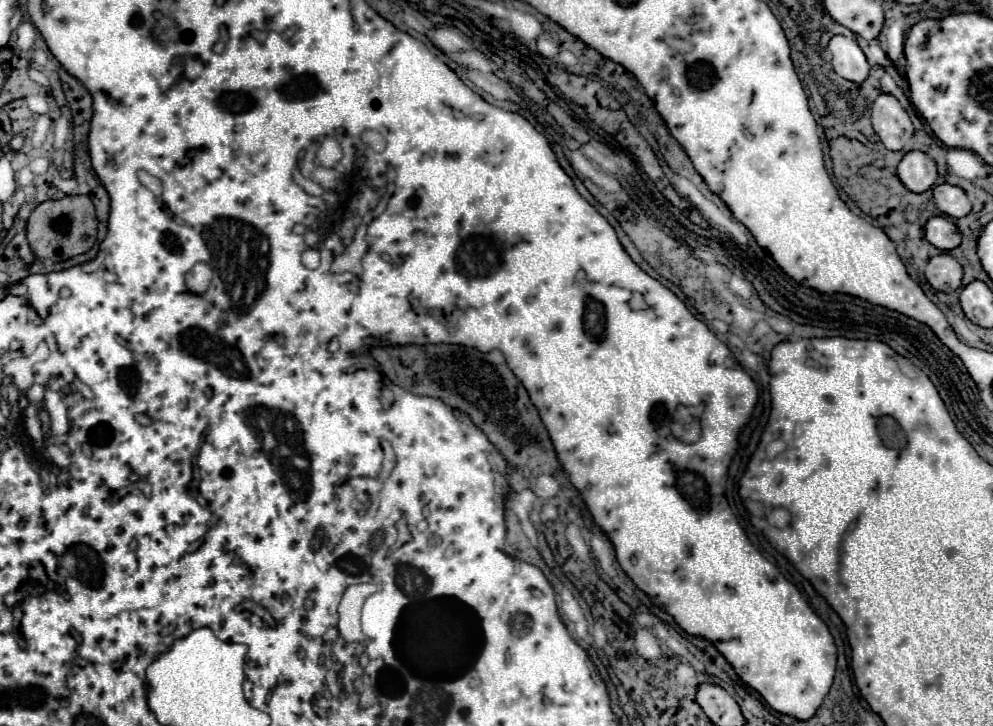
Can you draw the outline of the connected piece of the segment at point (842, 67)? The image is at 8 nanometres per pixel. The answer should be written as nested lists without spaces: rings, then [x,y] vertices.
[[[836,35],[836,37],[832,37],[828,47],[832,51],[832,67],[840,77],[854,81],[854,83],[862,83],[868,77],[870,65],[866,61],[862,49],[858,47],[856,39]]]

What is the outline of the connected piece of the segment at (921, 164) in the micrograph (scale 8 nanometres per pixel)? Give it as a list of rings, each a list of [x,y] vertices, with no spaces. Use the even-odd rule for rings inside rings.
[[[910,151],[898,165],[900,181],[914,193],[924,193],[936,183],[936,163],[922,151]]]

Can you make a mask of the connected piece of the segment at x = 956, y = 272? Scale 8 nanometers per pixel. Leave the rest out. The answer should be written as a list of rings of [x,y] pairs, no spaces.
[[[948,253],[936,255],[926,265],[926,279],[938,291],[956,291],[962,285],[962,265]]]

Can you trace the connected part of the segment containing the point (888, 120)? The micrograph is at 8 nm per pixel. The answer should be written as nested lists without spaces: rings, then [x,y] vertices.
[[[880,95],[872,107],[872,127],[890,151],[900,151],[912,137],[914,127],[906,109],[892,95]]]

